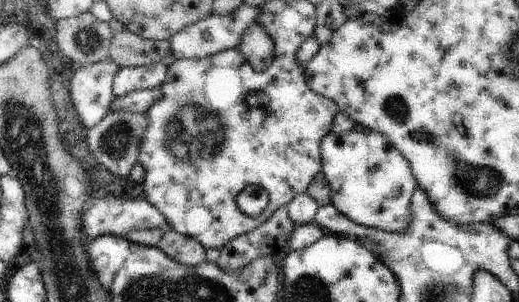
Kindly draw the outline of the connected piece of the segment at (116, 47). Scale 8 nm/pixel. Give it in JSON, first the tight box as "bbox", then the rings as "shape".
{"bbox":[110,30,170,68],"shape":[[[128,30],[114,32],[110,40],[110,60],[114,60],[120,68],[138,68],[148,66],[152,62],[160,62],[170,52],[170,42],[154,42],[144,40]]]}

